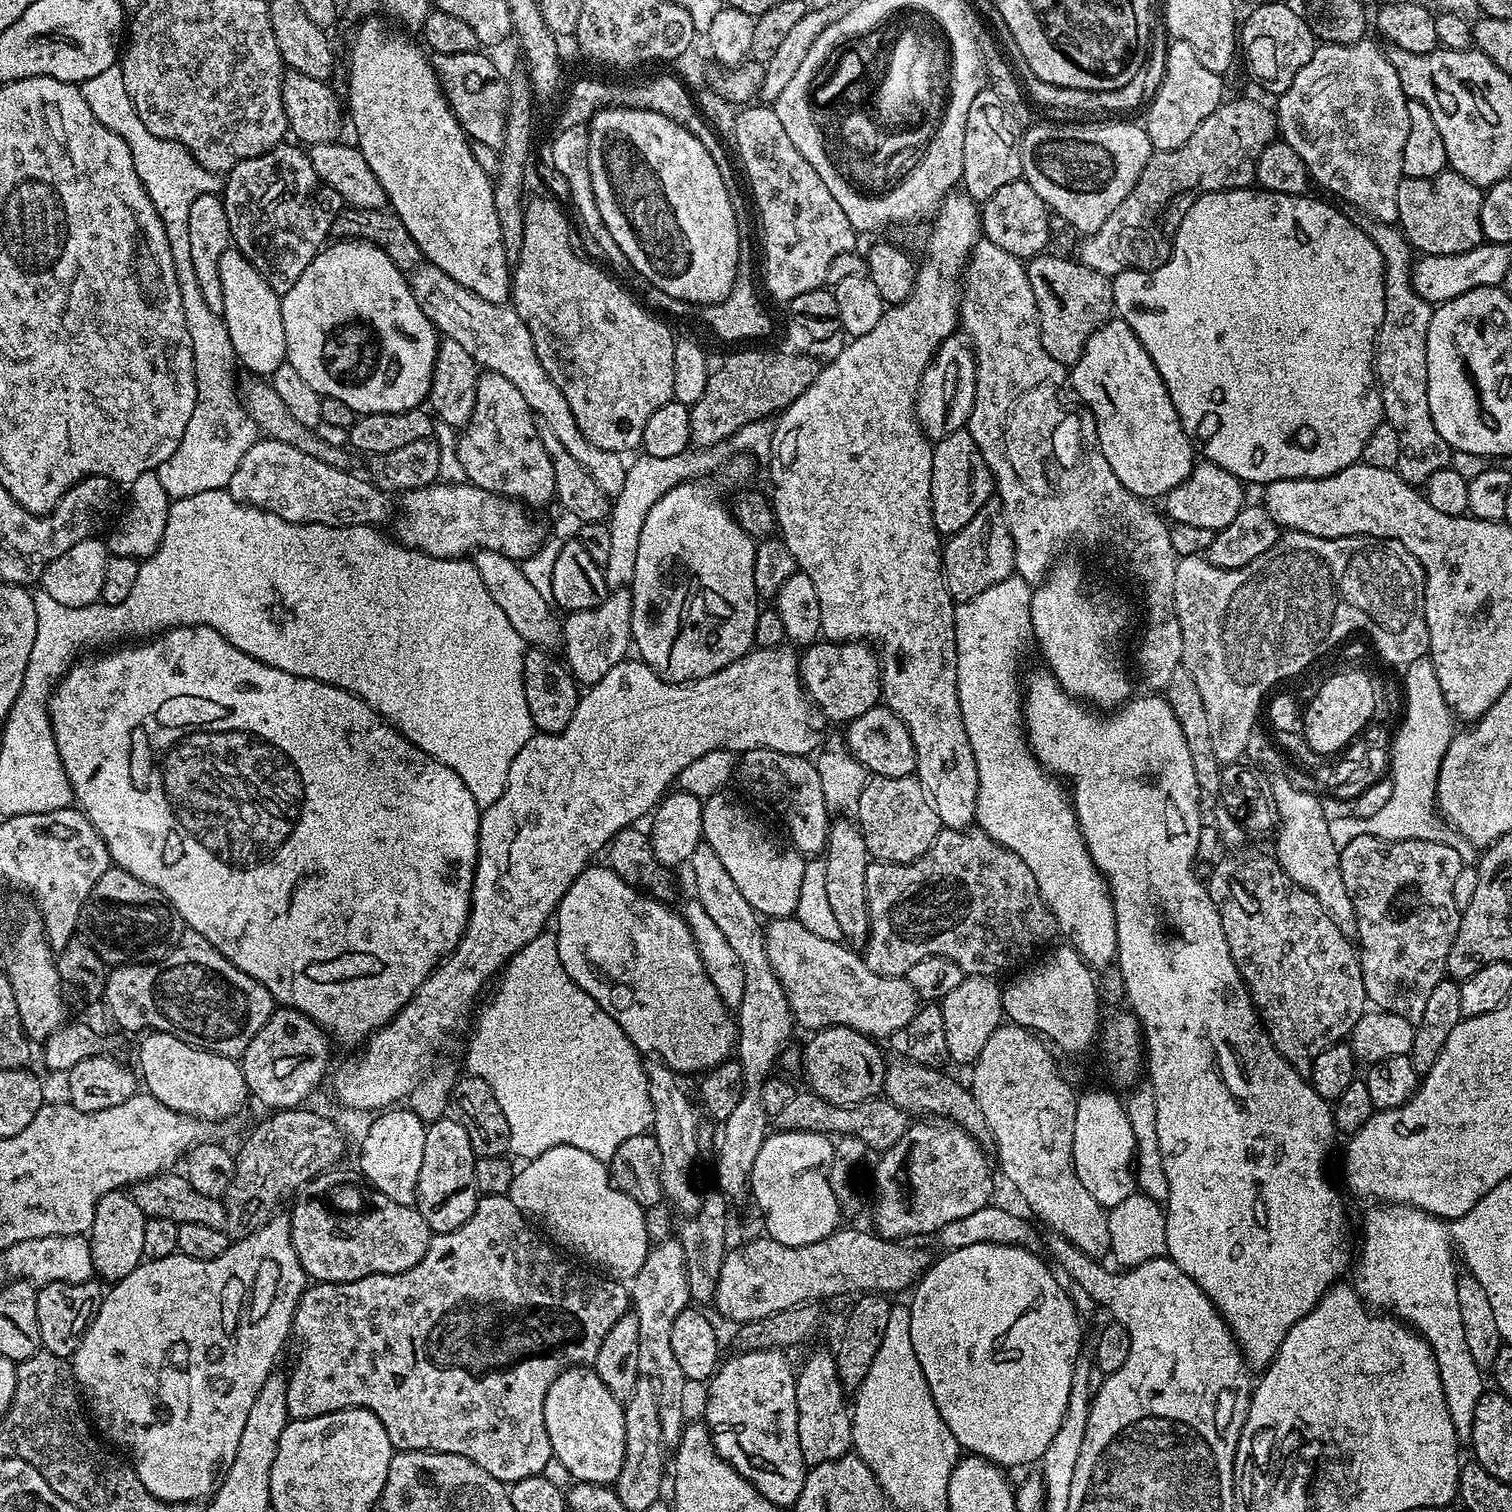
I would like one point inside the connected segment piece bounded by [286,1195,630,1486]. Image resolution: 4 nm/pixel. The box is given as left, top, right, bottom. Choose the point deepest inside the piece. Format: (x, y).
(455, 1355)

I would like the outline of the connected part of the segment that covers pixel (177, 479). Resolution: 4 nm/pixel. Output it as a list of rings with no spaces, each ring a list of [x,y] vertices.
[[[119,66],[102,70],[102,74],[85,80],[79,89],[94,118],[98,118],[104,128],[114,130],[130,148],[134,170],[138,170],[138,178],[142,186],[146,186],[146,194],[150,194],[150,202],[154,202],[158,218],[162,218],[162,226],[170,242],[170,258],[174,258],[178,290],[182,294],[182,314],[186,314],[190,346],[194,346],[194,414],[190,414],[190,422],[186,426],[186,434],[182,434],[182,442],[178,442],[178,450],[174,450],[166,462],[159,464],[155,473],[172,500],[190,498],[190,494],[202,494],[205,490],[227,489],[230,478],[234,478],[234,470],[238,470],[238,462],[242,462],[246,450],[256,444],[258,429],[240,399],[236,376],[238,361],[224,318],[221,313],[206,306],[206,298],[202,298],[202,289],[194,274],[194,262],[190,258],[190,205],[202,198],[202,194],[219,193],[221,177],[201,166],[178,142],[158,138],[142,126],[142,118],[138,118],[126,94]]]

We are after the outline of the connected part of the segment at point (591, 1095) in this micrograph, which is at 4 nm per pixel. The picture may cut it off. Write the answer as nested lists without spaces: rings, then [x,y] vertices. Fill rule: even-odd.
[[[551,931],[541,932],[538,938],[534,938],[518,954],[514,954],[510,963],[503,969],[499,977],[500,985],[492,996],[492,1001],[480,1012],[476,1020],[476,1029],[472,1032],[472,1041],[468,1044],[468,1053],[464,1056],[464,1064],[467,1075],[482,1078],[490,1090],[494,1090],[494,1098],[498,1098],[498,1106],[502,1106],[502,1114],[506,1114],[506,1126],[510,1126],[510,1142],[508,1147],[511,1155],[521,1156],[521,1161],[527,1162],[538,1154],[546,1154],[554,1146],[578,1146],[578,1150],[586,1150],[586,1154],[594,1154],[594,1158],[602,1161],[611,1160],[612,1156],[626,1142],[626,1138],[645,1135],[652,1126],[652,1107],[650,1106],[650,1090],[646,1086],[646,1074],[644,1073],[645,1061],[641,1053],[622,1034],[622,1028],[590,998],[580,987],[566,974],[566,970],[558,962],[558,954],[554,950],[554,936]]]

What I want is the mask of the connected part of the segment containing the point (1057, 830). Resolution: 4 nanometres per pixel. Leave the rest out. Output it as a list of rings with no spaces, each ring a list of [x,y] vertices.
[[[1013,574],[1007,576],[1002,582],[990,586],[990,590],[982,590],[982,594],[978,594],[972,600],[961,600],[956,604],[954,630],[956,631],[956,657],[958,658],[958,702],[962,710],[962,722],[966,722],[966,738],[970,738],[970,750],[974,750],[974,766],[978,766],[975,823],[986,835],[994,838],[994,842],[1006,846],[1011,852],[1018,854],[1018,858],[1022,858],[1022,862],[1026,862],[1026,866],[1030,866],[1030,874],[1034,874],[1034,882],[1038,882],[1038,890],[1042,894],[1046,906],[1051,910],[1052,917],[1056,920],[1057,929],[1068,935],[1067,943],[1076,949],[1077,954],[1083,958],[1085,963],[1096,970],[1108,967],[1111,969],[1116,959],[1116,915],[1112,909],[1112,897],[1108,895],[1108,885],[1086,850],[1080,827],[1076,821],[1076,811],[1072,808],[1065,785],[1057,777],[1049,774],[1044,765],[1033,756],[1026,739],[1026,729],[1022,723],[1022,684],[1021,681],[1020,684],[1016,681],[1016,671],[1020,668],[1020,655],[1023,654],[1024,647],[1027,646],[1028,640],[1030,644],[1033,639],[1032,619],[1030,618],[1033,591],[1033,585],[1027,584],[1021,576]]]

